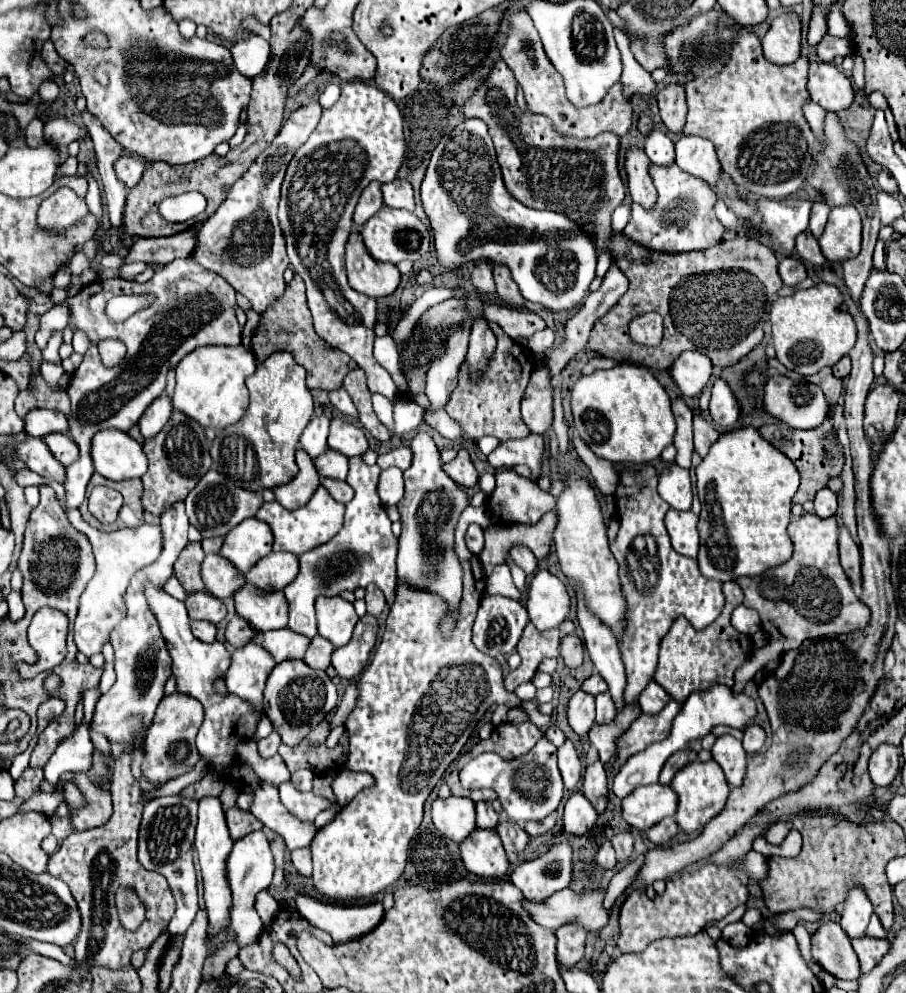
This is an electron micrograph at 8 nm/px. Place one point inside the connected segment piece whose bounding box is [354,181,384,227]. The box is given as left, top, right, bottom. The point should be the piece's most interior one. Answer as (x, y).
(370, 201)

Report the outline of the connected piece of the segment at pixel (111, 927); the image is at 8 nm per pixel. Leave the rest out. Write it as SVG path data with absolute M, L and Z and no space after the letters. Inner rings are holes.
M124 749L120 759L114 761L112 769L112 799L114 799L114 815L104 827L76 831L64 839L60 849L48 859L46 871L52 877L62 879L80 909L82 915L82 931L74 943L76 947L76 963L82 969L82 975L88 975L88 967L102 965L110 969L130 967L130 957L134 951L150 947L154 939L168 927L176 905L170 893L168 881L162 879L160 873L146 871L136 859L136 839L142 807L148 803L144 799L145 792L136 783L131 773L132 749ZM118 887L134 889L146 907L146 921L136 931L126 931L120 925L114 895Z

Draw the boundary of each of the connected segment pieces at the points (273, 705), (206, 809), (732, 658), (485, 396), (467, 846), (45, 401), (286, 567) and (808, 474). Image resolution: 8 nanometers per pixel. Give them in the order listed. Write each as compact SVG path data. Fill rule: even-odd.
M282 661L268 675L264 689L264 713L272 723L272 729L282 737L282 743L296 747L306 739L312 727L316 727L336 705L336 687L324 671L308 667L304 661Z
M204 797L200 799L200 809L198 809L198 827L196 827L196 851L200 859L200 873L204 879L204 901L206 901L206 913L208 913L208 937L220 935L226 929L226 923L230 921L230 903L232 903L232 891L230 883L226 879L226 859L232 851L234 841L228 835L226 827L226 817L220 805L218 797Z
M728 581L728 583L724 583L724 595L726 595L724 611L706 629L696 631L684 617L678 617L672 623L666 637L662 639L662 649L660 649L660 659L658 659L654 679L678 703L684 703L684 699L694 691L706 691L706 687L710 687L712 683L718 683L718 685L722 683L726 687L732 687L734 671L748 659L748 655L752 651L750 637L738 633L730 625L732 611L743 602L743 591L738 587L736 581Z
M496 323L490 325L490 329L496 335L496 349L490 357L488 367L484 369L482 375L470 381L468 375L468 363L462 363L462 371L458 371L458 387L452 391L448 403L446 403L446 413L460 423L462 431L472 437L472 441L478 441L484 435L492 435L500 441L508 439L522 439L530 435L528 427L524 425L520 417L520 401L524 395L524 389L528 385L528 377L534 369L534 361L528 353L526 347L518 345L514 339L510 339Z
M476 829L460 843L460 859L478 877L498 879L508 871L504 847L494 829Z
M36 371L30 379L28 389L20 391L16 397L16 413L20 417L24 417L28 411L32 409L56 409L62 413L70 413L70 399L66 395L66 391L62 389L52 389L40 375L40 371Z
M270 553L248 573L246 581L262 591L280 591L298 575L298 557L290 553Z
M826 419L818 429L812 429L812 431L798 431L798 429L792 429L784 423L774 423L774 425L764 425L758 429L758 433L768 441L772 443L778 451L782 451L798 469L800 473L800 487L794 495L794 503L804 503L804 501L812 501L814 495L826 487L828 479L832 477L838 477L842 473L842 465L844 465L844 455L840 451L840 443L836 439L836 433L832 429L832 423L830 419Z

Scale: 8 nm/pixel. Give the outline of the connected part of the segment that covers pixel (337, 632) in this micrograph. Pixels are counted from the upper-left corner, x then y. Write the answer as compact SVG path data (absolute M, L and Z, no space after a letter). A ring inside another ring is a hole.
M318 597L316 599L316 619L318 635L326 637L334 647L350 643L358 615L354 605L342 597Z

